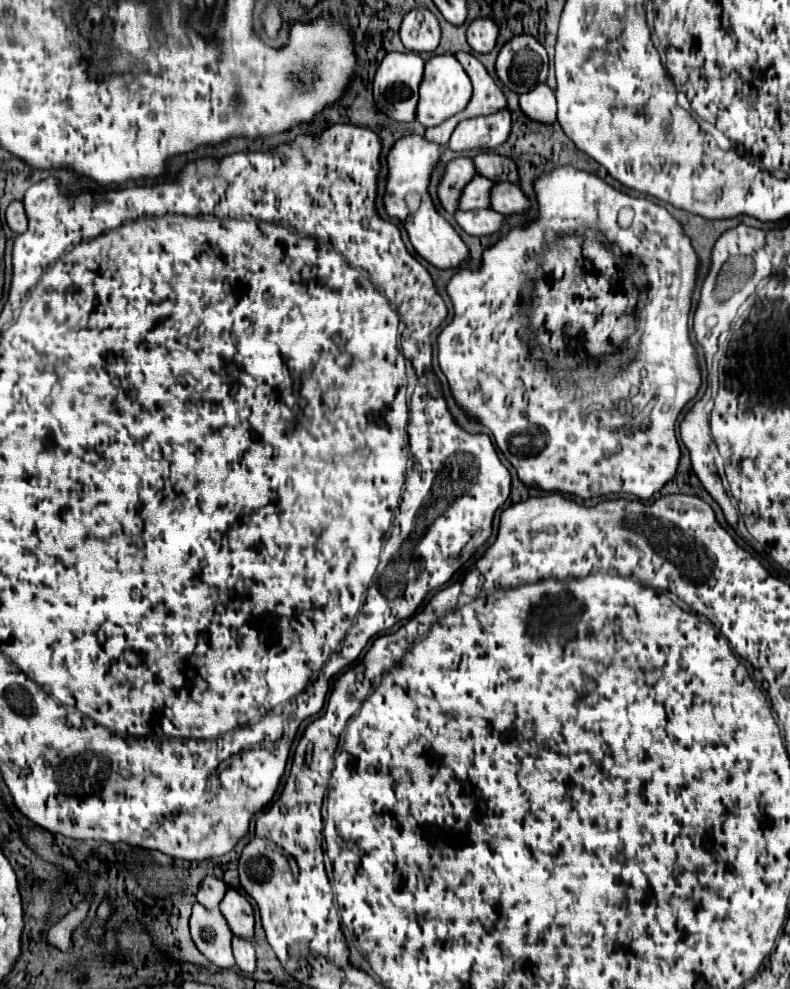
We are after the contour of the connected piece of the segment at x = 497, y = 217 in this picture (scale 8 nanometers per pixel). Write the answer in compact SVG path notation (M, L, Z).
M477 209L477 211L457 211L455 221L459 227L469 235L491 235L501 227L503 215L491 209Z

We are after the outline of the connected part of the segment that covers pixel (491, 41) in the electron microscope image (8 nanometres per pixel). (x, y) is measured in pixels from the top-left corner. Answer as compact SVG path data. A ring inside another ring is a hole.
M475 19L467 29L467 43L477 53L489 53L497 41L497 25L491 19Z

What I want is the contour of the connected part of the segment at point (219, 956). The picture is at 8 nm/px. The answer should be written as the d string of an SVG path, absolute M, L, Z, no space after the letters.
M195 903L191 913L191 937L197 949L217 967L231 969L235 967L235 959L231 953L229 925L225 925L225 917L217 909L205 909L205 905Z

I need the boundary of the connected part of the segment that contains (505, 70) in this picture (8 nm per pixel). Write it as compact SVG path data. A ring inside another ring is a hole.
M517 35L509 39L501 47L495 63L495 73L499 81L517 95L529 93L529 89L545 81L547 69L547 51L531 35Z

